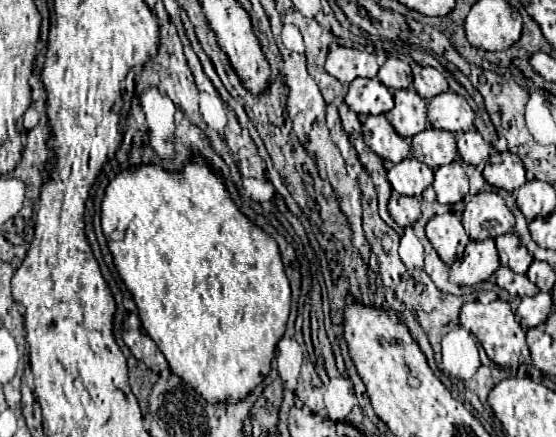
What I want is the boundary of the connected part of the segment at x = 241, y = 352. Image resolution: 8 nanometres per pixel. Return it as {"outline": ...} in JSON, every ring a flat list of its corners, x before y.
{"outline":[[193,158,185,166,185,170,177,174,167,172,159,166,139,166,139,168,131,168,117,174,105,190,105,198,101,204,101,226,107,238,109,250,113,254,117,272,123,278,127,290,133,294,133,300,139,308,139,318,143,322,143,328,159,346,159,350,165,354,171,372,177,374,185,384,189,384,197,394,201,394,209,404,229,404,229,402,237,404,245,400,245,396,249,396,249,392,257,384,261,384,263,378,269,374,277,342,281,340,287,326,287,318,289,318,291,290,283,270,277,242,237,210,229,192,225,190,223,180,205,164,203,158]]}

